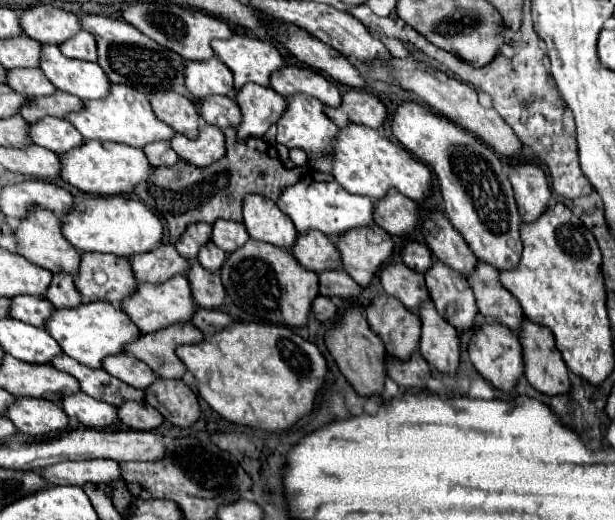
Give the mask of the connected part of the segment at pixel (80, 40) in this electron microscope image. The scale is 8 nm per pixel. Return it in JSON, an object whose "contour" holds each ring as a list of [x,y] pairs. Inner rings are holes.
{"contour":[[[79,31],[75,37],[59,45],[61,53],[69,59],[81,59],[81,61],[97,61],[97,43],[95,37],[87,31]]]}

